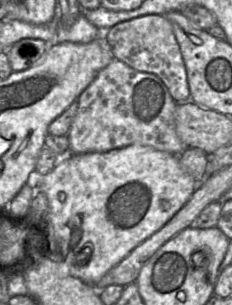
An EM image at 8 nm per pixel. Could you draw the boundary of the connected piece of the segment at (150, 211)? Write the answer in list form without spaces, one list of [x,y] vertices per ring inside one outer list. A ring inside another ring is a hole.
[[[131,144],[107,152],[68,153],[59,160],[49,173],[41,177],[41,189],[46,193],[49,202],[48,223],[51,253],[53,255],[57,253],[62,255],[63,262],[66,262],[72,276],[97,286],[111,268],[121,262],[141,242],[162,228],[186,204],[198,184],[197,180],[181,166],[177,155],[145,145]],[[82,252],[90,254],[85,264],[80,264],[80,254]]]

